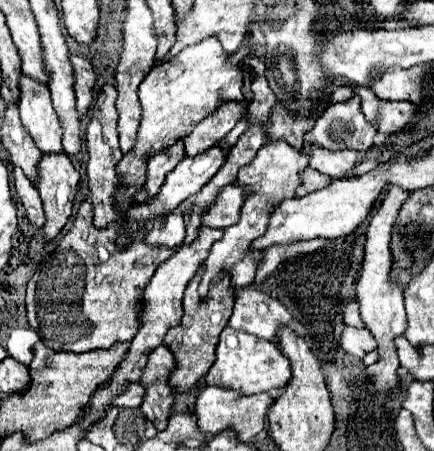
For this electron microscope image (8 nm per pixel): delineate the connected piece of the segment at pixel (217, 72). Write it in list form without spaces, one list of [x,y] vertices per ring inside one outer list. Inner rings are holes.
[[[216,38],[202,40],[194,46],[184,48],[172,60],[154,66],[150,74],[138,88],[142,104],[142,120],[136,136],[134,148],[122,156],[118,162],[120,186],[116,192],[116,202],[120,210],[127,209],[146,180],[146,162],[150,156],[172,146],[176,140],[188,136],[192,126],[196,126],[204,116],[216,110],[222,100],[242,100],[242,74],[238,66],[228,66],[228,54],[222,50]]]

